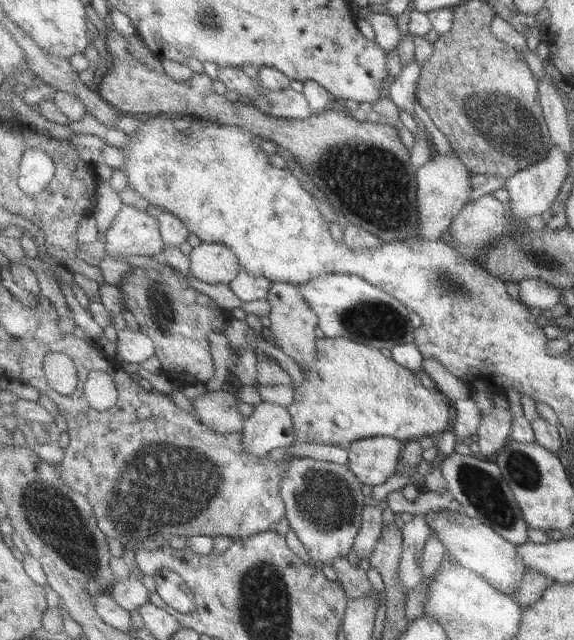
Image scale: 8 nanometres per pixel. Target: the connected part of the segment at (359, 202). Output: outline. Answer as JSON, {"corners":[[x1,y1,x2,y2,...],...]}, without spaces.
{"corners":[[112,26,106,31,106,51,110,55,107,63,108,70,99,82,99,94,122,115,134,117,140,113,151,113,153,116,189,117,194,120,203,118,208,121,217,121,227,126,239,126,258,134,263,139,273,142,296,155,300,165,306,173,314,179,314,183,326,193,326,197,342,211,354,225,362,225,364,229,372,231,382,242,407,241,411,242,418,235,420,215,418,215,417,168,410,162,411,150,404,147,404,142,398,130,390,124,380,122,360,122,351,116,346,109,332,109,315,113,304,120,282,119,272,117,260,111,255,105,243,100,232,102,222,94,214,91,214,80,205,72,195,73,188,81,179,82,172,79,163,68,163,62,142,41,138,33,132,37,124,37,115,31]]}

